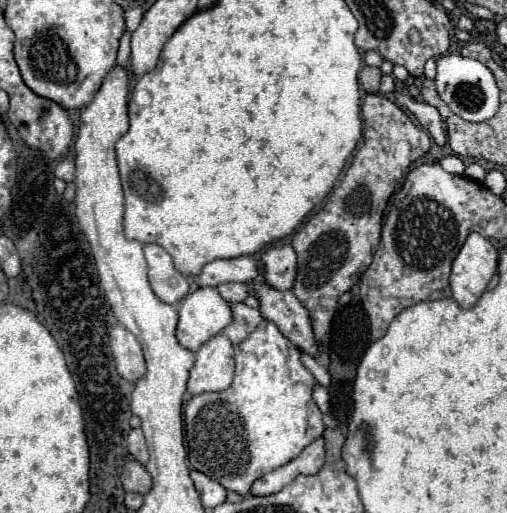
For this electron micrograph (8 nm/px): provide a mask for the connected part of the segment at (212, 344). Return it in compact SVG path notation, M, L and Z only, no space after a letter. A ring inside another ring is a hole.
M222 333L206 341L198 353L196 363L190 369L188 391L192 395L206 391L224 391L232 383L234 375L234 347Z

